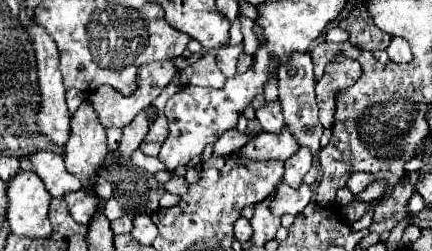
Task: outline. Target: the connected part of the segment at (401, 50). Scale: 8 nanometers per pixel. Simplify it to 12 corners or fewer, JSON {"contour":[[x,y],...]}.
{"contour":[[392,37],[386,53],[392,63],[410,63],[408,41]]}

